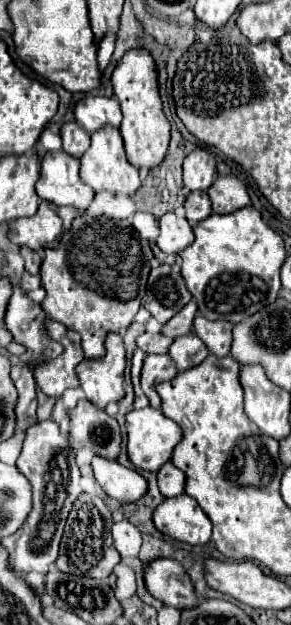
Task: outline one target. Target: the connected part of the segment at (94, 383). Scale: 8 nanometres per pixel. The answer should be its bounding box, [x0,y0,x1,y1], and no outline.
[77,334,125,408]

